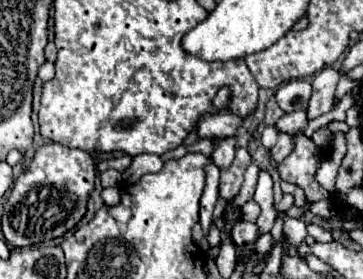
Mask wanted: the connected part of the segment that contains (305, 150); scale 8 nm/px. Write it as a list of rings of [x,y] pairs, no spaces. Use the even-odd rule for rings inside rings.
[[[300,133],[296,137],[294,151],[284,161],[280,161],[278,173],[280,173],[282,181],[302,187],[306,201],[310,201],[310,203],[326,201],[326,199],[330,199],[330,193],[324,187],[320,187],[314,179],[322,159],[324,159],[322,149],[318,149],[312,143],[312,139],[308,139],[306,135]]]

